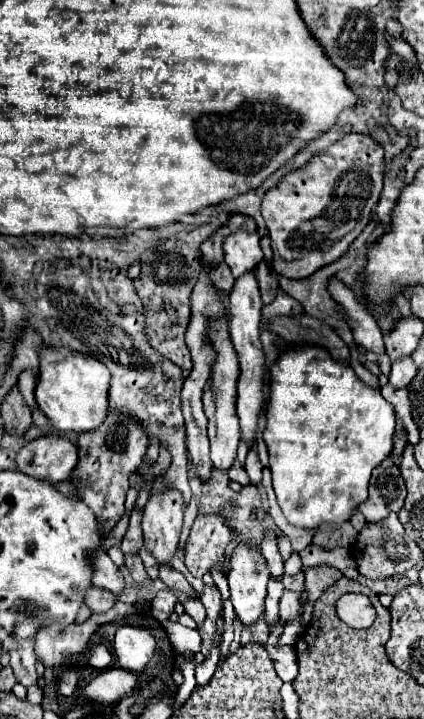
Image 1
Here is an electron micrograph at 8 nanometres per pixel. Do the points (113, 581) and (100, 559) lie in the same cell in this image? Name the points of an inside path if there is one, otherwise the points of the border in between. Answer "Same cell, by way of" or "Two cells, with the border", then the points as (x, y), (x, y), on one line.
Same cell, by way of (107, 570)

